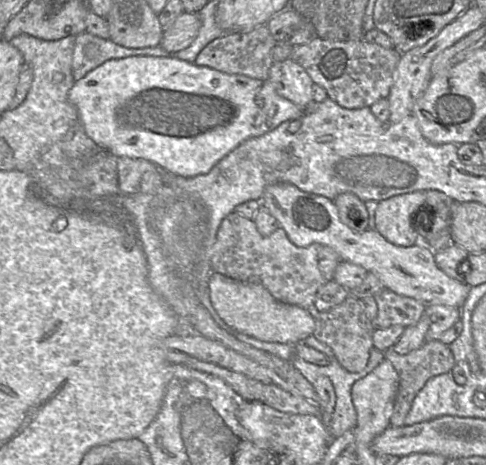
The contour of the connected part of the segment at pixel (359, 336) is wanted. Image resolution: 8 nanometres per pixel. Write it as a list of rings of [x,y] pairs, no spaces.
[[[348,296],[342,303],[327,311],[320,312],[315,305],[310,305],[307,310],[315,321],[312,335],[333,350],[336,359],[344,369],[352,373],[362,371],[374,347],[373,333],[376,327],[368,319],[361,299]]]

